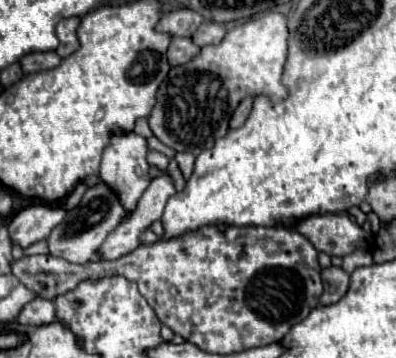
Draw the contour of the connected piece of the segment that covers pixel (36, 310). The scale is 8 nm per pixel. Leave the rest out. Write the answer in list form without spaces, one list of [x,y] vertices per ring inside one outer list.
[[[34,299],[18,315],[18,323],[24,325],[48,325],[54,321],[54,303],[48,299]]]

